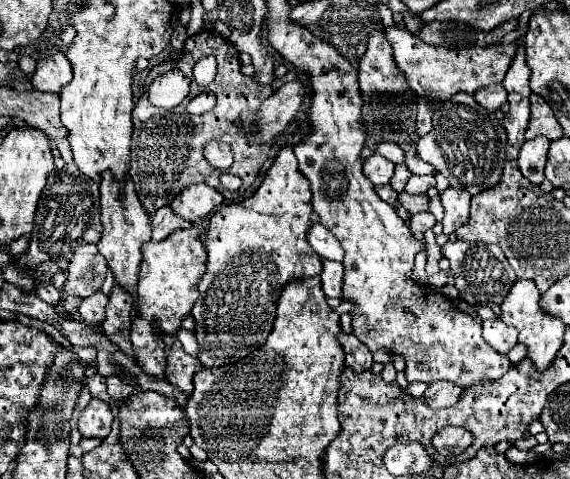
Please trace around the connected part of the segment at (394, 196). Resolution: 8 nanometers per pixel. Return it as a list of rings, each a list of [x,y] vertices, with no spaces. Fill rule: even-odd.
[[[379,185],[379,187],[375,187],[375,191],[379,193],[379,197],[381,197],[383,201],[387,201],[389,205],[393,205],[395,209],[401,207],[401,203],[399,203],[399,193],[395,193],[395,189],[391,189],[389,185]]]

